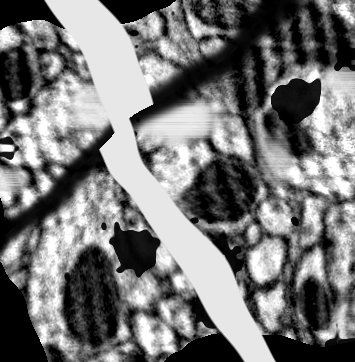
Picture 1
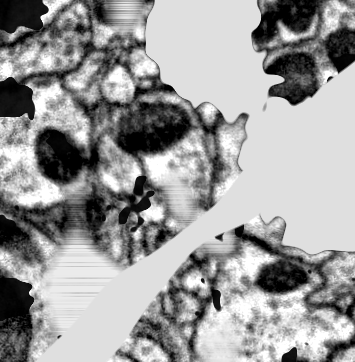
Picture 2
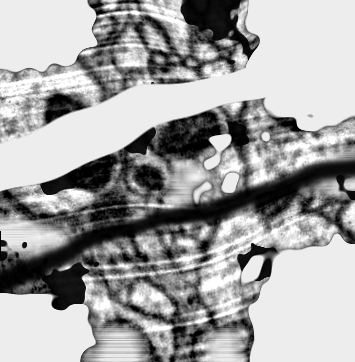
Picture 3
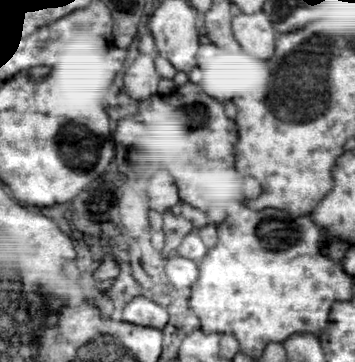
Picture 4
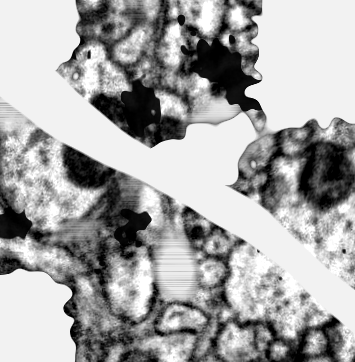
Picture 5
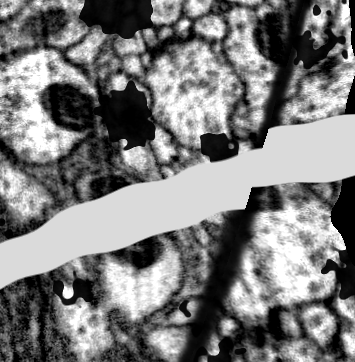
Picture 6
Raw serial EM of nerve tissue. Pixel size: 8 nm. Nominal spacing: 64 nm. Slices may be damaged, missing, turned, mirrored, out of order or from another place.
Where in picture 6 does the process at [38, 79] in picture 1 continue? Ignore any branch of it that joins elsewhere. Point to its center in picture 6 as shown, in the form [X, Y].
[321, 324]

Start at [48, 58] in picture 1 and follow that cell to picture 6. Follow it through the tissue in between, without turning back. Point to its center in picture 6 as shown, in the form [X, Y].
[288, 326]

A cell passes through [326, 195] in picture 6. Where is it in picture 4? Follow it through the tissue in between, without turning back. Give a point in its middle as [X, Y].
[336, 251]

